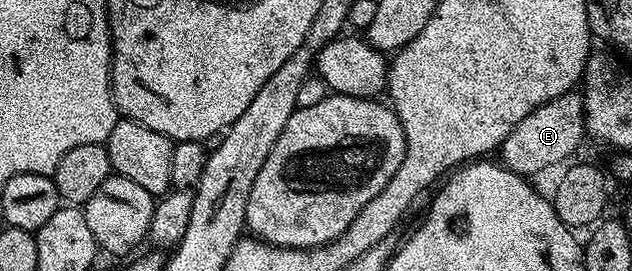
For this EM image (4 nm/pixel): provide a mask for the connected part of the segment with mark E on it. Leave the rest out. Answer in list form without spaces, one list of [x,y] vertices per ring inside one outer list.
[[[569,92],[534,108],[522,124],[506,136],[500,146],[498,158],[507,170],[516,174],[533,176],[556,166],[559,162],[567,163],[572,153],[580,146],[580,141],[585,141],[586,127],[584,125],[584,100],[579,93]]]

